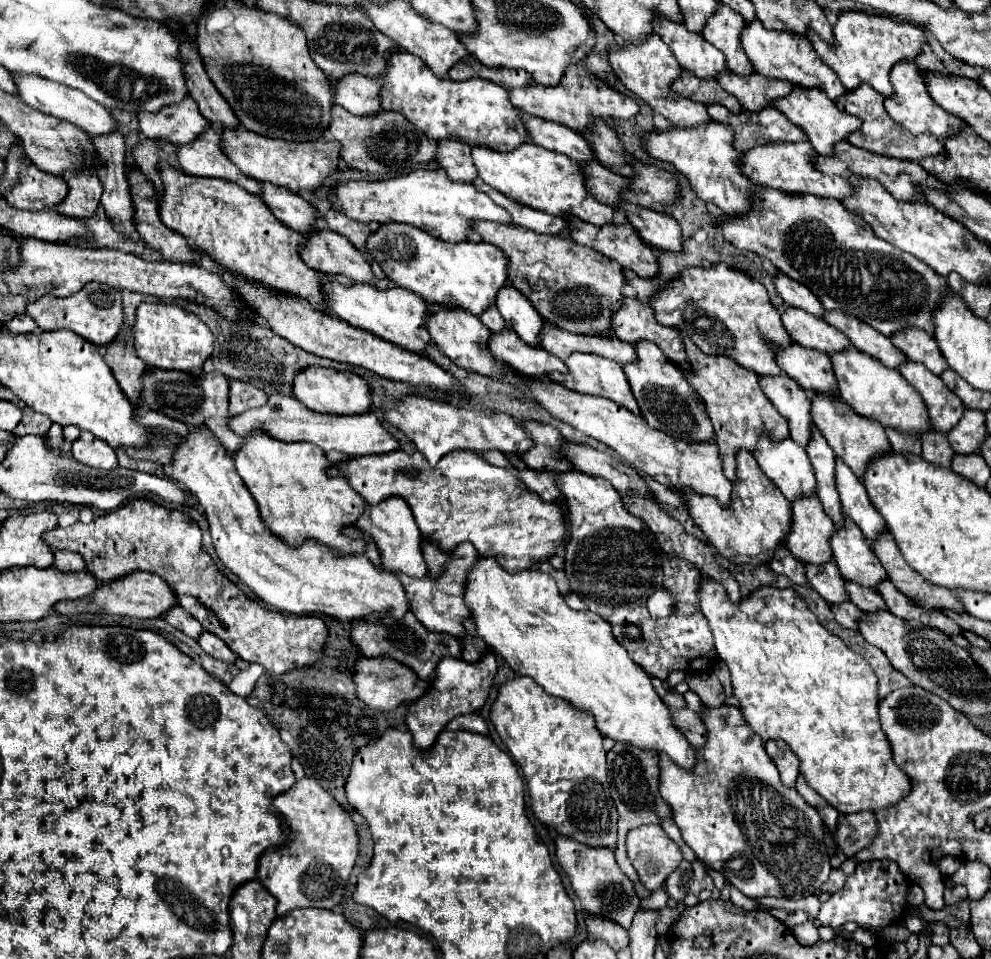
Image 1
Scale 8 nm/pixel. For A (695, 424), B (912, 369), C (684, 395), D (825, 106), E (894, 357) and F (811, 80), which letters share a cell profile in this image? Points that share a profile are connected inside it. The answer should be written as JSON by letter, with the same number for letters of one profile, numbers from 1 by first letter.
{"A":1,"B":2,"C":1,"D":3,"E":4,"F":5}

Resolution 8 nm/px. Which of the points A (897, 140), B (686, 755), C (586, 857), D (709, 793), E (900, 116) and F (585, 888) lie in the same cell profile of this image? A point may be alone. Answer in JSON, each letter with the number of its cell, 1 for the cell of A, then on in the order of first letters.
{"A":1,"B":2,"C":3,"D":4,"E":5,"F":3}

